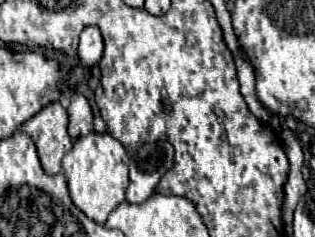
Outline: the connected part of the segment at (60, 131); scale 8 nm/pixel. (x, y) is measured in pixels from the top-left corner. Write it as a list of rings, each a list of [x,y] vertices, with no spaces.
[[[53,101],[21,125],[21,131],[25,131],[33,139],[41,165],[49,175],[57,175],[61,171],[61,159],[73,147],[67,133],[67,123],[67,111],[59,101]]]

